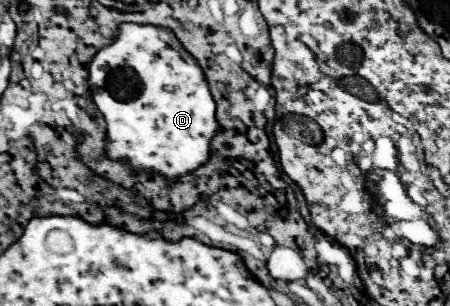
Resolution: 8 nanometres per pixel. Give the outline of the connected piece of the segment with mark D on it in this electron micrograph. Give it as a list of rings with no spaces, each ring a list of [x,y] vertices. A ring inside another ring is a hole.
[[[136,23],[120,25],[120,35],[110,49],[96,53],[90,65],[90,89],[92,101],[98,105],[108,125],[108,157],[128,159],[134,171],[156,171],[168,177],[168,181],[174,181],[176,177],[190,173],[208,161],[210,139],[220,129],[214,117],[216,103],[210,95],[202,69],[194,61],[184,61],[180,51],[168,47],[164,41],[164,29]],[[122,143],[130,143],[126,147],[132,153],[122,153]]]

